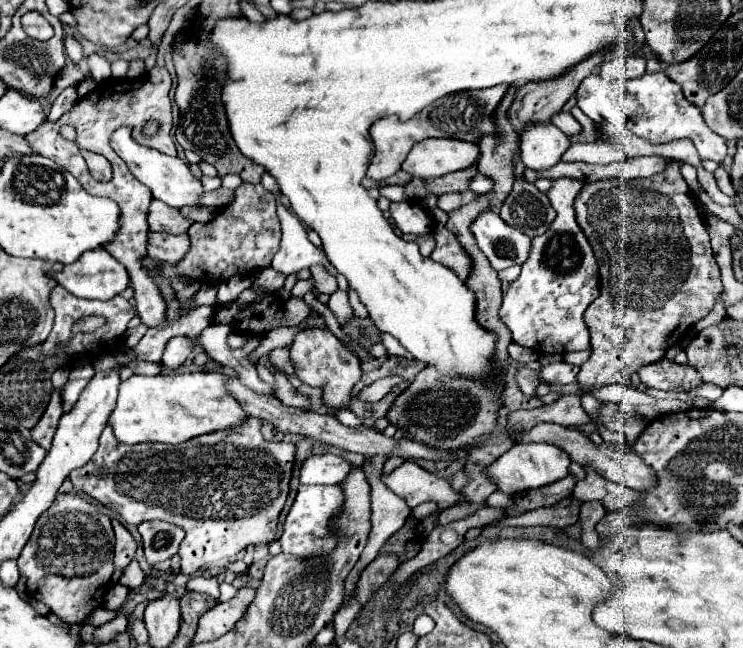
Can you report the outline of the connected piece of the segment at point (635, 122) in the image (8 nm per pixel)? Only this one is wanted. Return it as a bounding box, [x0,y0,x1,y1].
[627,71,727,161]

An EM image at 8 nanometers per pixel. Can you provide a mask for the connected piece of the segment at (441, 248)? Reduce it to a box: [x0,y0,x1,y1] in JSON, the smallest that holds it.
[431,229,471,281]

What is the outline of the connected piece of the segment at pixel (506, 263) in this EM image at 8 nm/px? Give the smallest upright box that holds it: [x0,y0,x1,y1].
[471,213,531,271]

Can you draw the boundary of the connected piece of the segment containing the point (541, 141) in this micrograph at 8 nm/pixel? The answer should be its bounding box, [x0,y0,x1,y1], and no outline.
[521,123,569,171]

